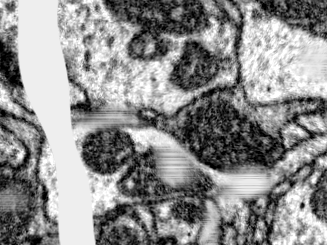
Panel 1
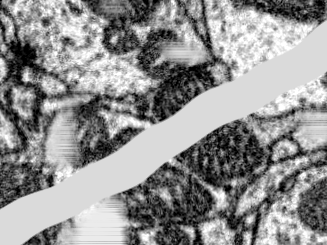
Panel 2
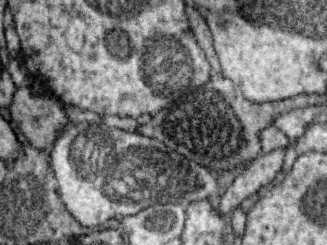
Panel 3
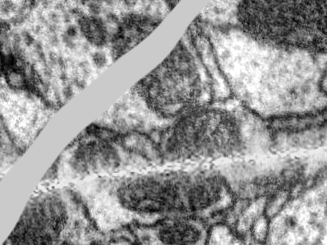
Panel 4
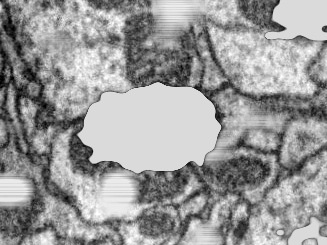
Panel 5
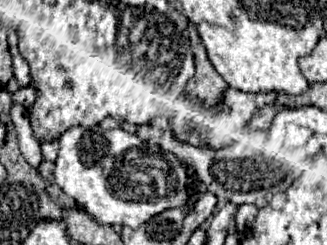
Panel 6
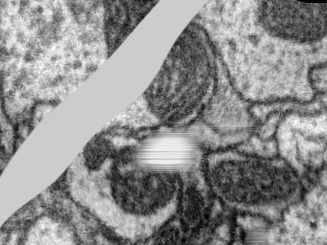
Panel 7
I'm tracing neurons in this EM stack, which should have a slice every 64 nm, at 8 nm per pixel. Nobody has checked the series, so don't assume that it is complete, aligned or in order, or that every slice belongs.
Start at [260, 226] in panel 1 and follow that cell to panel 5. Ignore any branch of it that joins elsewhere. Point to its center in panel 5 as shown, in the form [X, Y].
[240, 216]

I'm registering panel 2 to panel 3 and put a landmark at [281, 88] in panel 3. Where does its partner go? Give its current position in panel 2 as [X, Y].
[288, 101]

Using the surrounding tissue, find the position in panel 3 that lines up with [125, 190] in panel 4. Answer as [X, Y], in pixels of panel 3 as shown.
[107, 184]

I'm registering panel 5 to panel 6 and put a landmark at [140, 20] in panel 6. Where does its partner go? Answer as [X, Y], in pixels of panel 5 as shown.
[146, 24]

